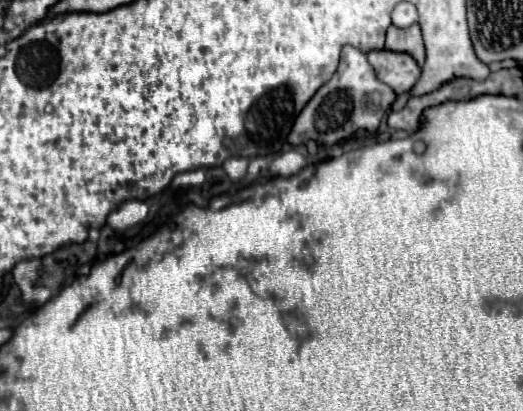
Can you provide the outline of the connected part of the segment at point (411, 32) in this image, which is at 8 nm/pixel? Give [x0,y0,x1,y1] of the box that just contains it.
[385,24,425,66]

